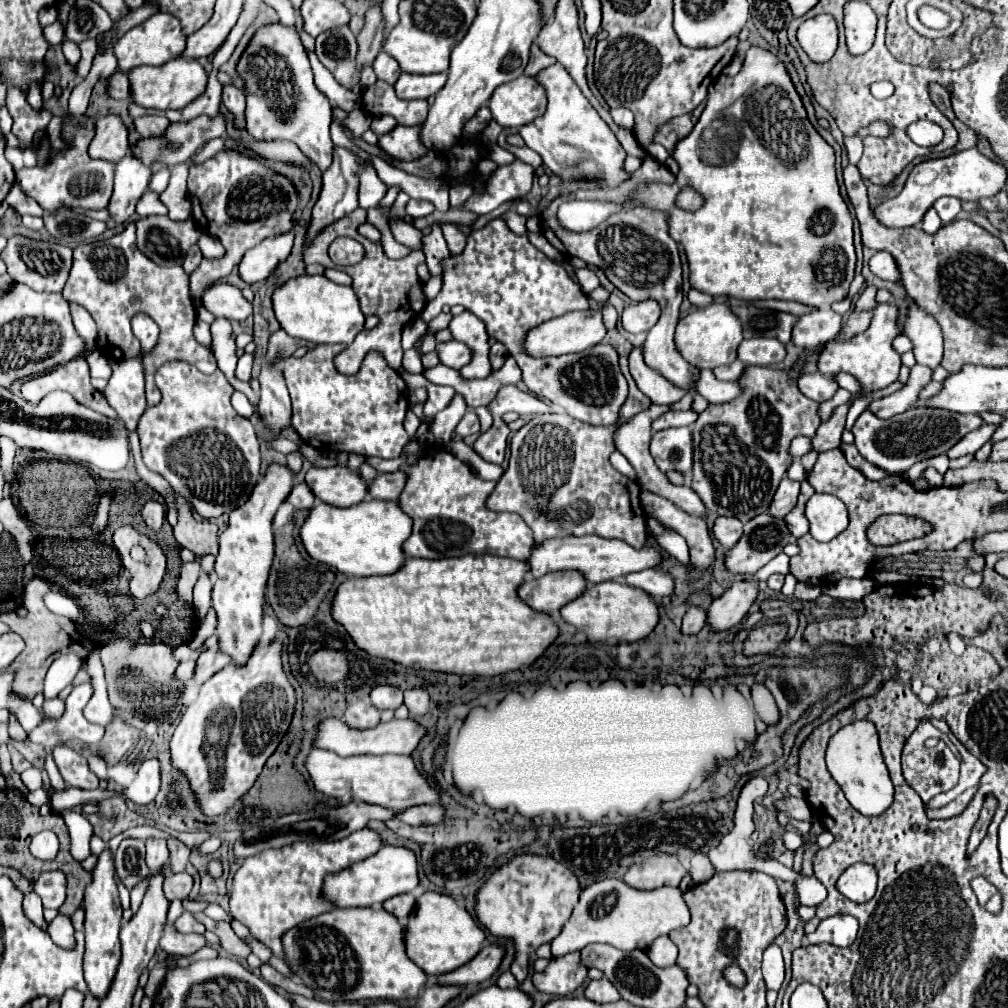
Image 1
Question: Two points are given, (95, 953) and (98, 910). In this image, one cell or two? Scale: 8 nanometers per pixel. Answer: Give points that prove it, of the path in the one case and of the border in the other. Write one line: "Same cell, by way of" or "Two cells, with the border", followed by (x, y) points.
Same cell, by way of (99, 932)

